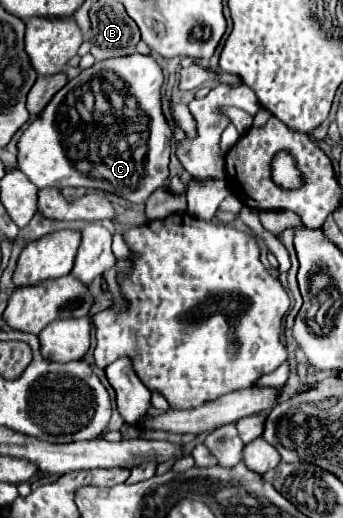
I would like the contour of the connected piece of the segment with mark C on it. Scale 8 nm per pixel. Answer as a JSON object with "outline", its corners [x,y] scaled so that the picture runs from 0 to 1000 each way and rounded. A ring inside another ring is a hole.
{"outline":[[[408,102],[286,118],[262,133],[245,133],[146,191],[122,218],[64,257],[52,272],[52,326],[111,365],[262,361],[362,380],[391,396],[426,392],[437,373],[472,361],[490,342],[501,253],[466,203],[472,156],[478,149],[466,125],[437,106],[426,110]]]}

